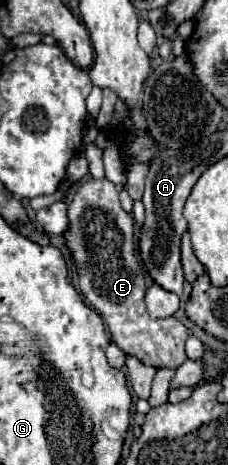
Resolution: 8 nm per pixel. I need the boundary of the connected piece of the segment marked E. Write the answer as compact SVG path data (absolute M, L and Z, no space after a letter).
M85 180L79 184L75 192L69 194L69 226L63 232L65 246L73 254L75 272L79 280L79 292L83 298L99 312L103 322L107 324L107 330L111 334L111 342L117 344L127 356L135 356L143 364L149 364L153 368L179 368L187 356L185 356L185 340L187 340L187 328L173 316L165 320L153 320L147 314L145 308L145 270L141 264L141 256L137 252L135 244L135 226L133 216L127 214L119 204L119 192L113 182L109 180Z

